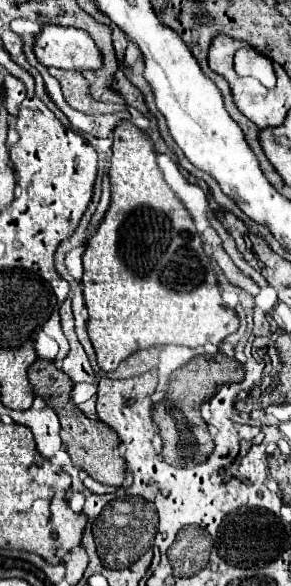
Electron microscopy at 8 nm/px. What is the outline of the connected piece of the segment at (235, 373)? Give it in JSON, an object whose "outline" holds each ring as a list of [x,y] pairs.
{"outline":[[[217,353],[213,357],[211,355],[197,355],[187,365],[173,371],[173,375],[171,375],[173,379],[169,383],[165,399],[155,403],[153,413],[151,413],[153,421],[159,427],[159,435],[163,439],[161,455],[169,465],[187,467],[187,465],[205,463],[209,459],[215,443],[207,431],[207,423],[203,421],[203,417],[199,413],[199,405],[203,401],[209,401],[219,391],[219,387],[223,387],[225,383],[243,381],[243,375],[245,375],[243,365],[223,353]]]}

